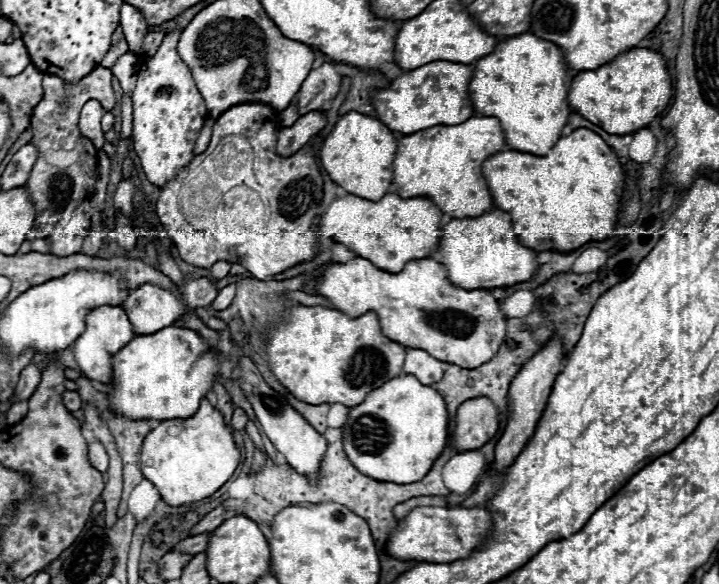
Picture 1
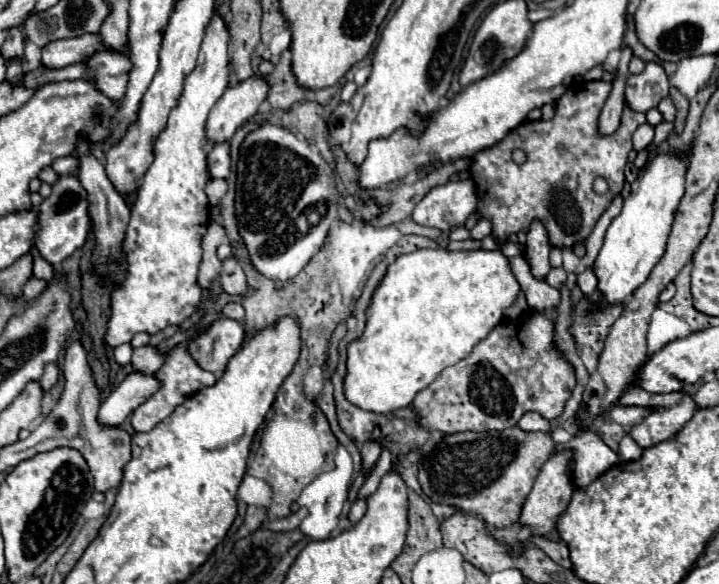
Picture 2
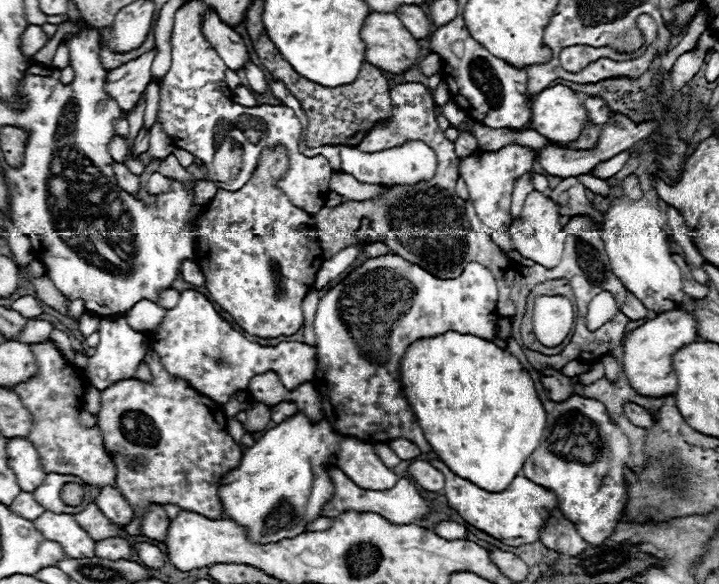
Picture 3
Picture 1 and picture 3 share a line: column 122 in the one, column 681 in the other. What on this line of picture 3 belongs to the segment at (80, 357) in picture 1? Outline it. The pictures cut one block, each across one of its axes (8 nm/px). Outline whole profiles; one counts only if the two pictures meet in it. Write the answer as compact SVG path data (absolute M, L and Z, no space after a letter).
M680 308L662 312L654 320L648 320L646 324L638 326L630 334L626 334L626 338L622 342L622 348L624 348L622 366L624 366L624 376L626 376L628 384L640 396L660 398L660 396L672 394L676 390L676 376L672 372L672 354L674 354L674 350L678 350L690 342L696 342L696 340L698 340L696 320L694 320L694 316L686 314Z

